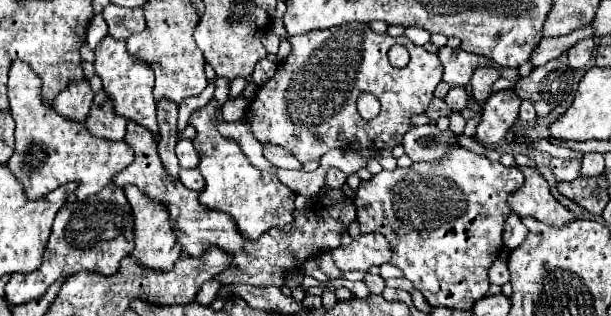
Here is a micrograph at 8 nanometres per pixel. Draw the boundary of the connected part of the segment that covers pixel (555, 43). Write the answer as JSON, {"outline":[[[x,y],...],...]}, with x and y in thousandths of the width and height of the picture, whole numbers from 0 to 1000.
{"outline":[[[969,79],[949,85],[946,98],[930,104],[930,111],[890,117],[890,123],[884,130],[884,142],[877,149],[874,174],[867,180],[867,199],[877,212],[877,206],[890,206],[890,199],[897,199],[897,193],[903,193],[903,187],[913,187],[913,180],[923,174],[943,130],[962,123],[962,117],[972,117],[972,85],[969,85]]]}

